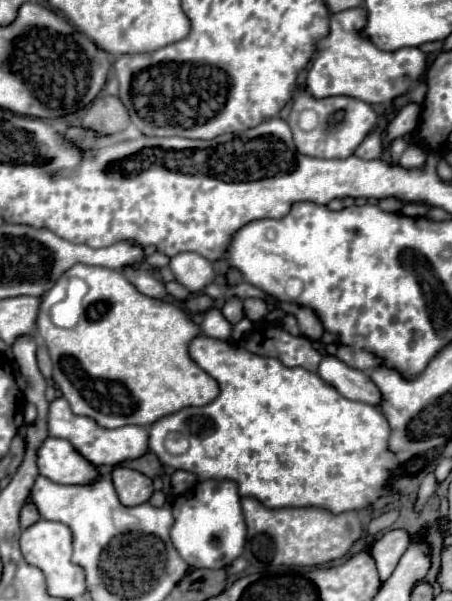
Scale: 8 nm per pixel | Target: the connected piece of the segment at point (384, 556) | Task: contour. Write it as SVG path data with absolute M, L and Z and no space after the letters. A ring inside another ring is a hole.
M394 529L388 531L380 541L376 541L376 545L372 547L372 557L376 561L376 567L380 571L380 583L384 585L386 579L392 575L394 567L398 565L400 557L404 555L404 551L408 549L410 541L408 541L408 533L402 529Z

